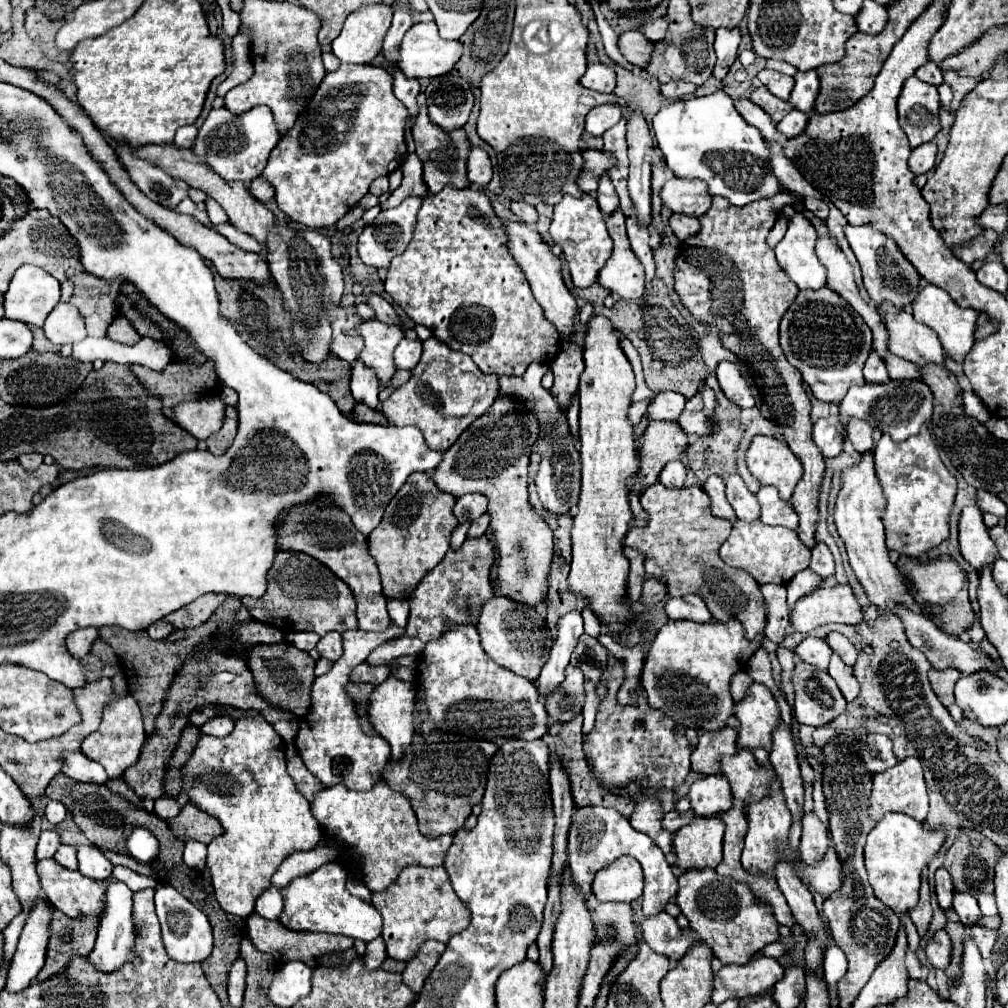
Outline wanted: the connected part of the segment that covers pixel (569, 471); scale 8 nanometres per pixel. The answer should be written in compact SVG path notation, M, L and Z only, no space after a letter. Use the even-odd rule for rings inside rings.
M531 364L523 376L501 376L499 378L499 384L501 384L499 394L517 396L517 400L521 404L527 404L531 408L531 412L539 418L539 424L541 424L539 430L541 432L539 432L539 438L537 438L535 446L541 452L541 464L539 464L539 470L537 470L535 486L537 486L541 504L551 514L557 514L557 516L571 514L573 516L575 510L577 510L579 490L581 490L579 448L577 448L577 438L573 438L571 432L569 432L565 412L559 408L553 394L541 386L541 378L547 370L549 370L547 364Z

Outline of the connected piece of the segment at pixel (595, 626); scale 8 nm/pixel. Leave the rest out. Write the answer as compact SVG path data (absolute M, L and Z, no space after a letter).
M583 602L581 606L581 616L585 620L585 634L593 636L593 638L599 638L601 634L601 624L599 624L599 618L593 614L593 610Z

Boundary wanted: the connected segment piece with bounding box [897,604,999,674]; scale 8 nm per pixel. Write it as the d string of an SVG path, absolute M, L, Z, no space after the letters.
M899 604L897 608L899 608L899 610L897 610L897 616L899 616L901 622L905 624L905 632L907 632L909 642L911 642L917 650L921 650L921 652L927 656L927 660L931 662L933 668L943 670L943 668L951 666L951 668L961 670L963 674L971 674L971 672L979 672L979 670L987 670L987 672L991 672L991 674L999 674L999 666L993 664L993 660L989 658L989 654L985 654L985 652L973 648L969 642L963 642L963 640L955 638L955 636L945 634L943 630L939 630L939 628L933 624L931 618L923 616L917 606Z

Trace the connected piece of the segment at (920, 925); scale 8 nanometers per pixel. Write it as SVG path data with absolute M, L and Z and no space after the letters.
M923 878L921 882L921 898L919 904L909 912L909 918L913 920L913 924L917 926L917 932L921 938L927 936L929 932L929 924L933 918L933 908L931 908L931 894L929 894L929 884L927 878Z

